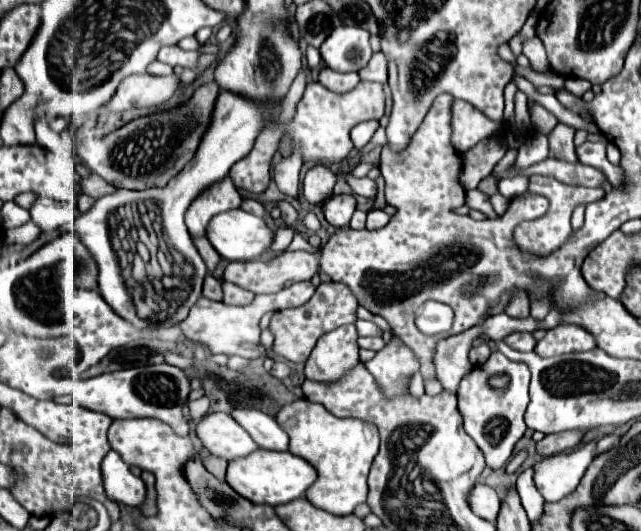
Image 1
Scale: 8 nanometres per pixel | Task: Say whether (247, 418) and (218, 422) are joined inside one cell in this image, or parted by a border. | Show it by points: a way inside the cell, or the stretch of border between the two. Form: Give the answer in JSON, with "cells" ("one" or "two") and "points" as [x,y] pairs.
{"cells":"two","points":[[231,413],[232,418],[252,436],[259,448]]}

